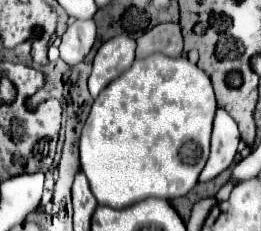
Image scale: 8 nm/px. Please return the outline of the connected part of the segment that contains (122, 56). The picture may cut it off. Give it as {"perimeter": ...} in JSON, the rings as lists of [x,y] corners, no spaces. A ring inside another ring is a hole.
{"perimeter":[[[118,35],[102,43],[96,51],[92,73],[88,79],[88,89],[96,97],[110,81],[114,81],[122,71],[126,71],[134,61],[136,41],[128,35]]]}

